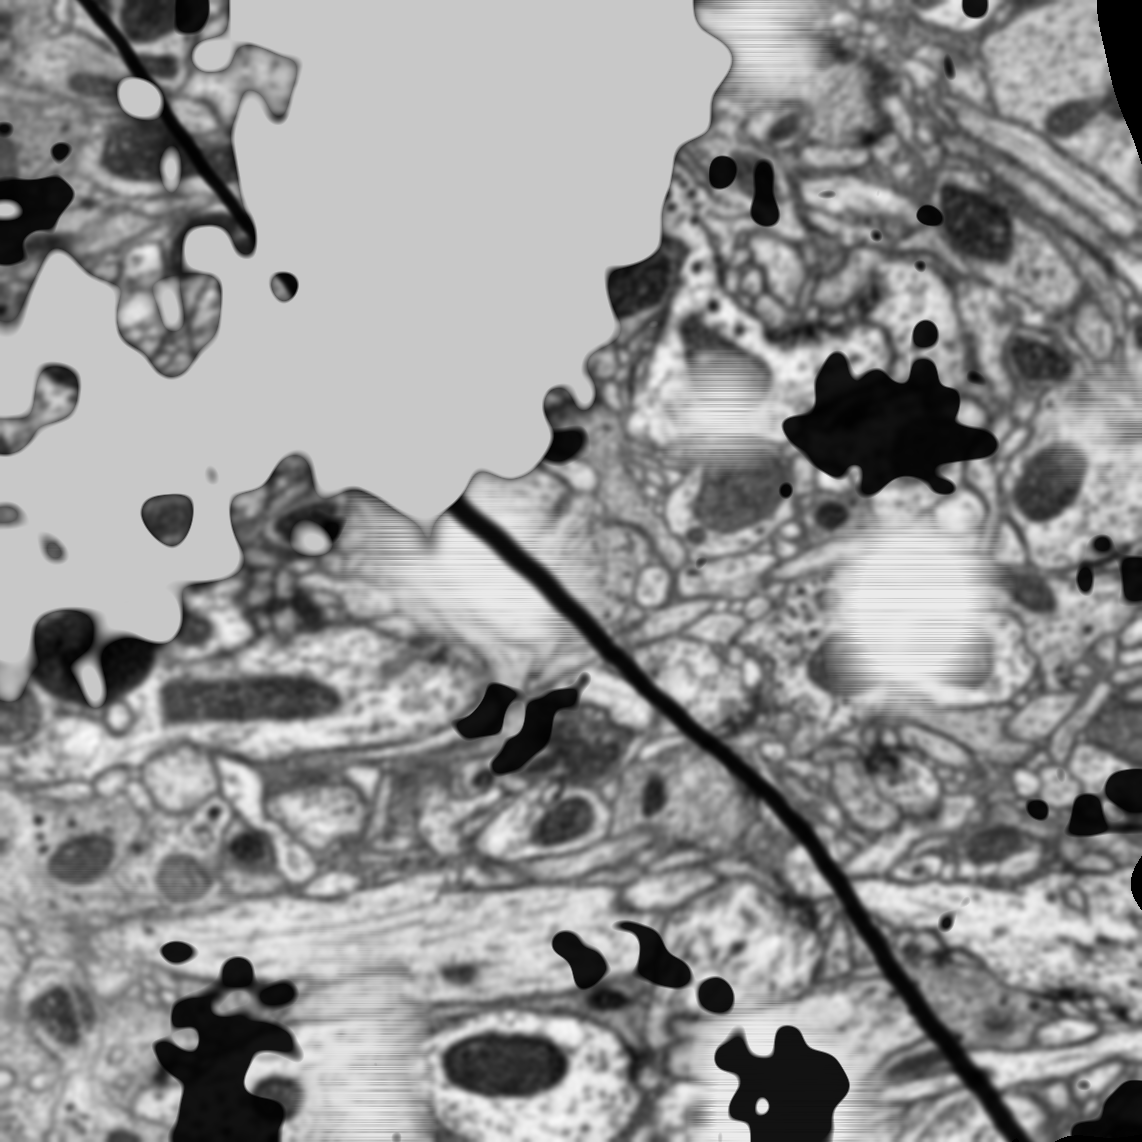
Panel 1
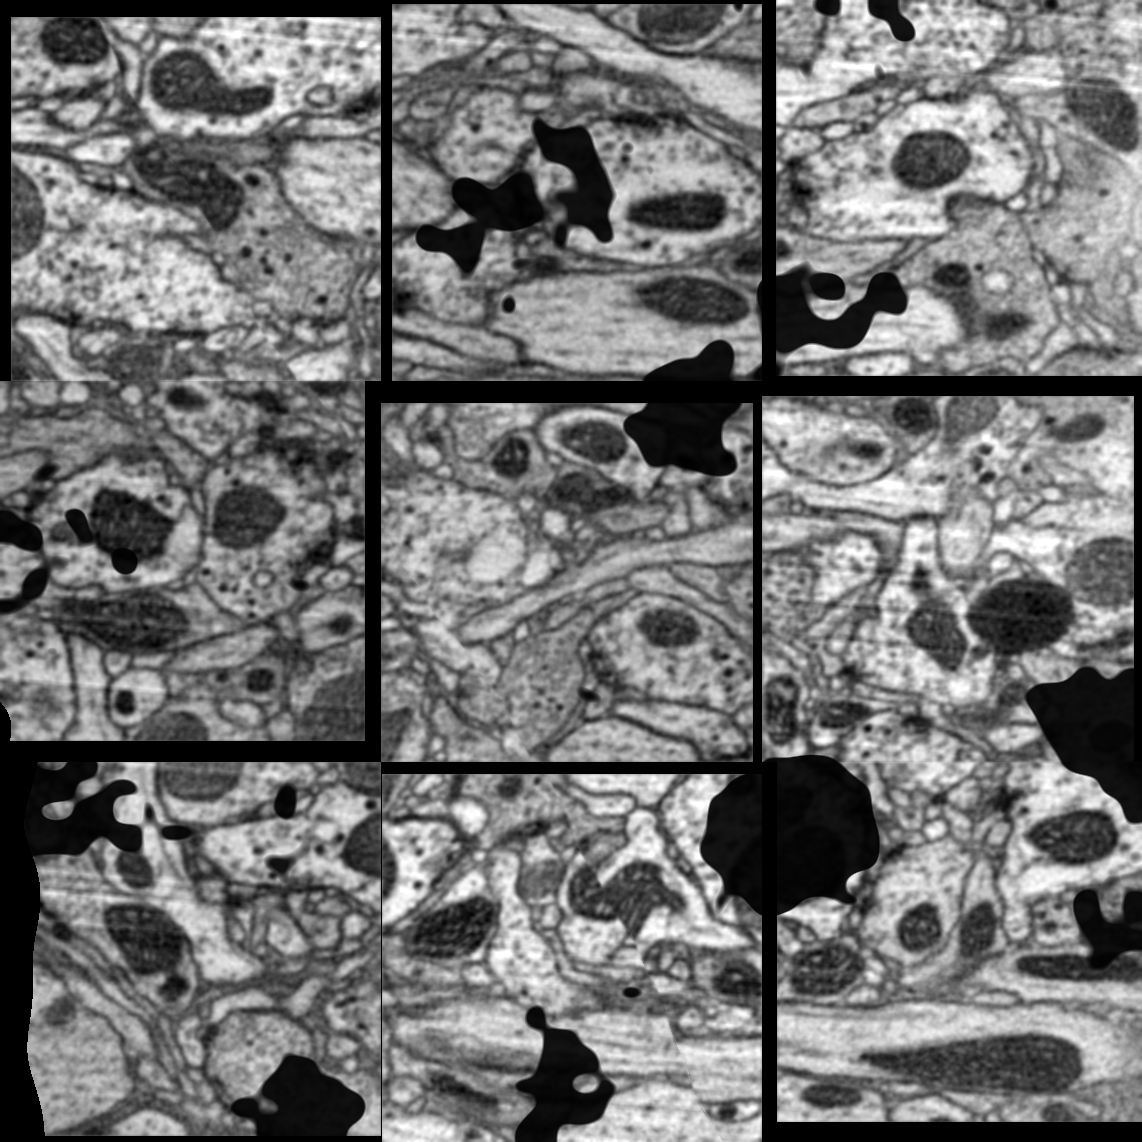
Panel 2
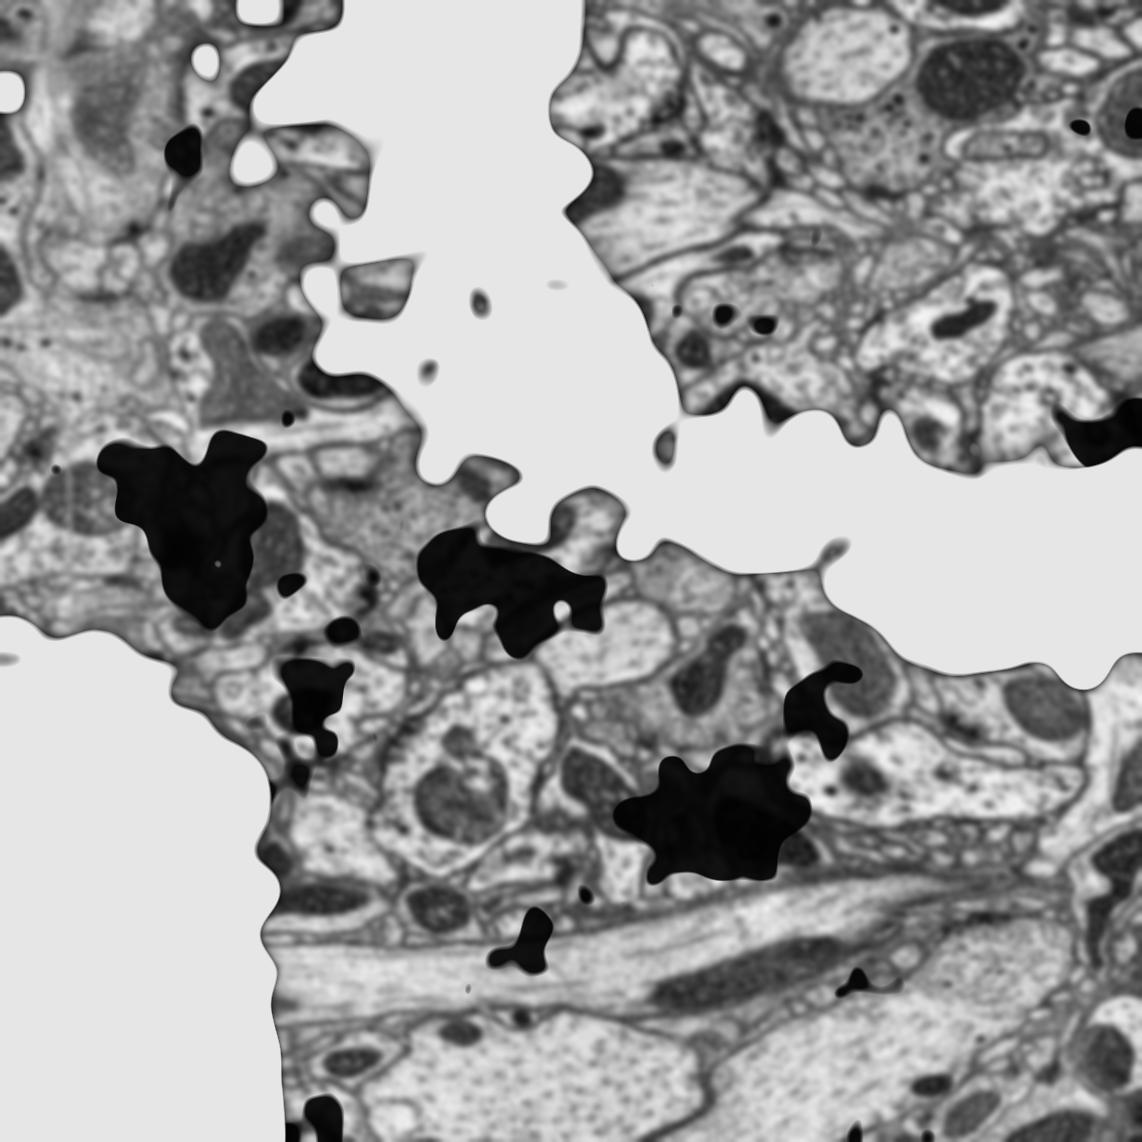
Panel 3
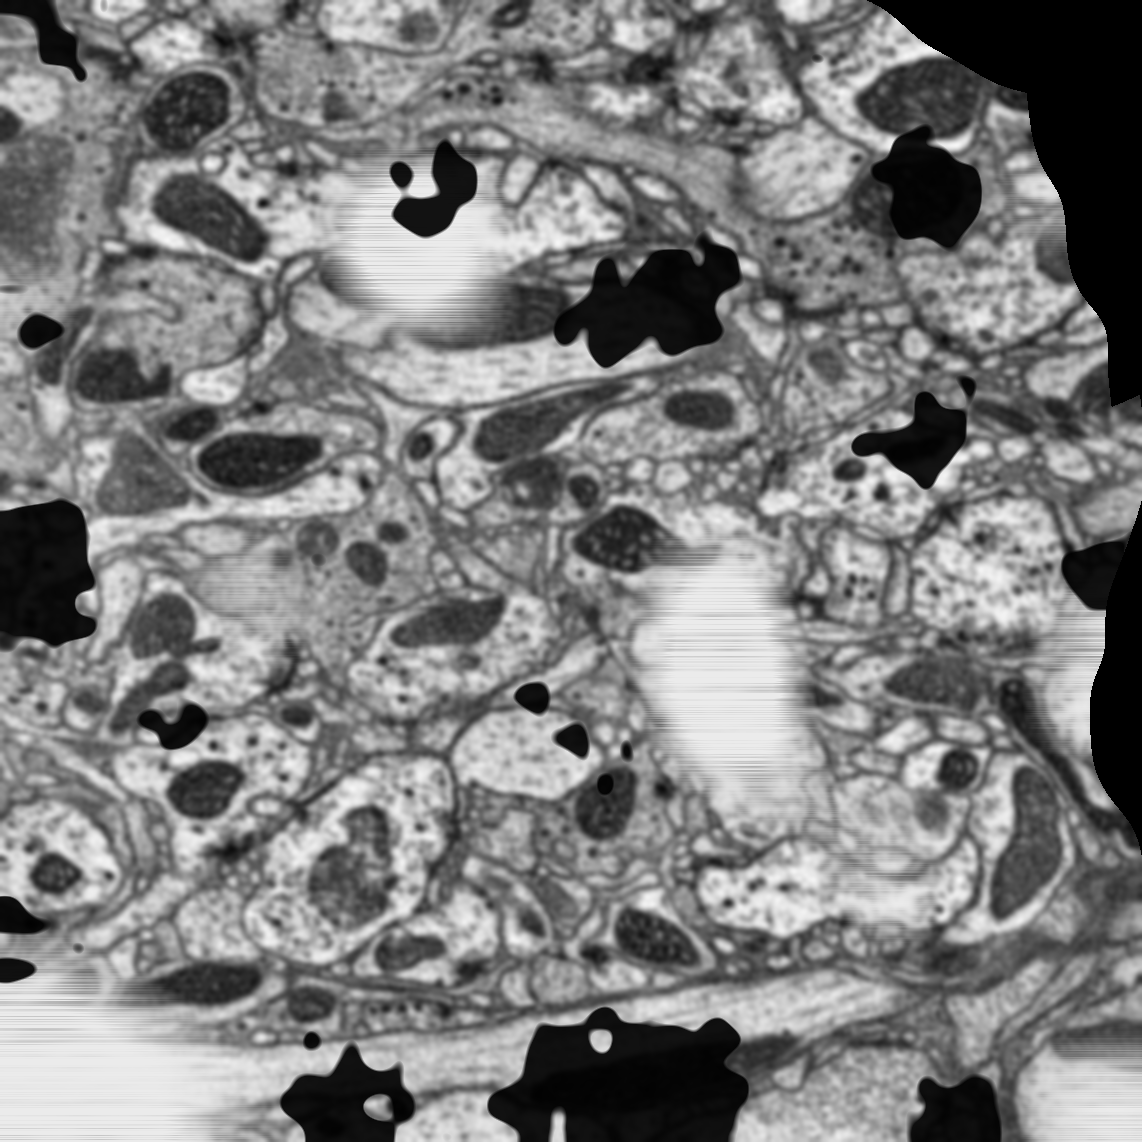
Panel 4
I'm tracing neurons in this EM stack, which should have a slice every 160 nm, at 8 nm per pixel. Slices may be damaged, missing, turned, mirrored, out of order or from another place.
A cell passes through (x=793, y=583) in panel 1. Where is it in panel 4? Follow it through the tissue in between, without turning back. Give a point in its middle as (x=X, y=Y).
(x=860, y=568)

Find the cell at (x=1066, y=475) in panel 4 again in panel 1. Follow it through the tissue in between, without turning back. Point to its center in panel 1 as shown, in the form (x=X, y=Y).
(x=1060, y=789)

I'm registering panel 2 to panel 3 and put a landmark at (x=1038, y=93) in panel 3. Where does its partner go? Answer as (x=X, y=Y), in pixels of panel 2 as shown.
(x=116, y=180)

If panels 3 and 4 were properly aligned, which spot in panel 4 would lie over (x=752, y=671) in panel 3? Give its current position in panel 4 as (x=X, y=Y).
(x=662, y=797)

